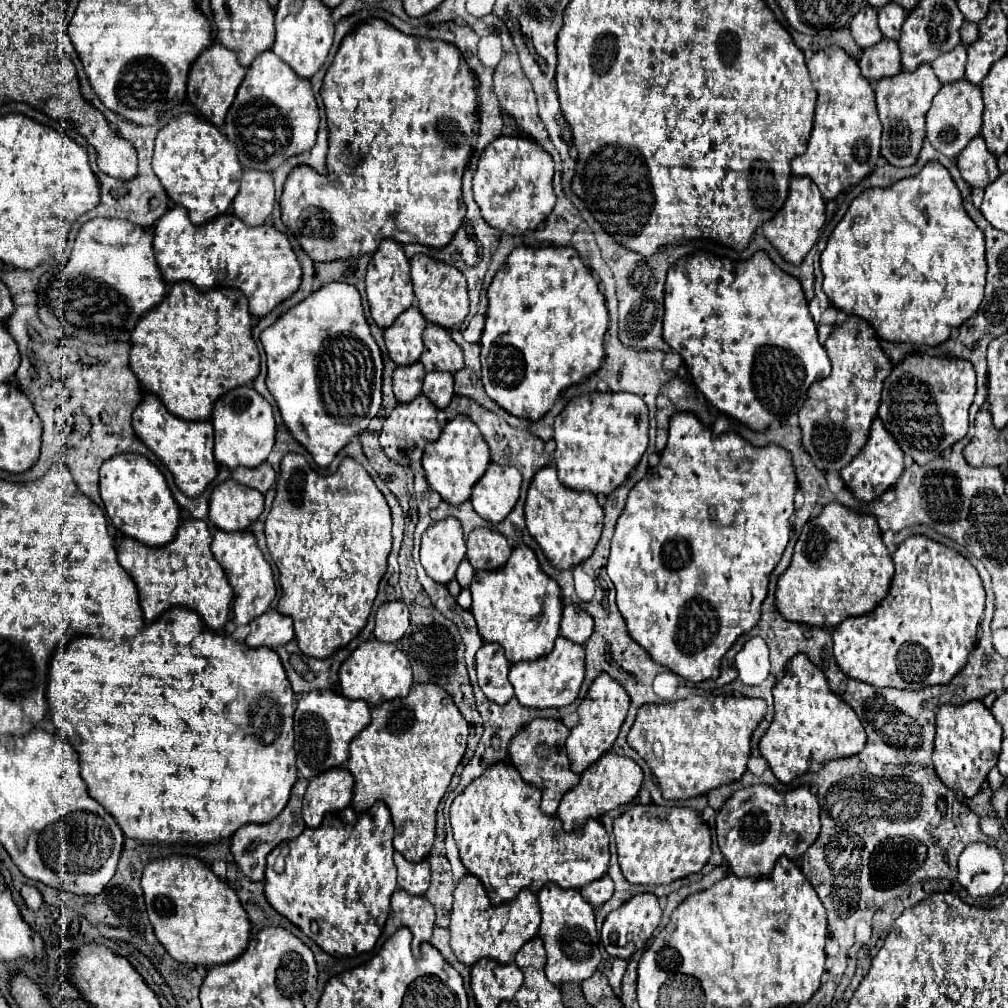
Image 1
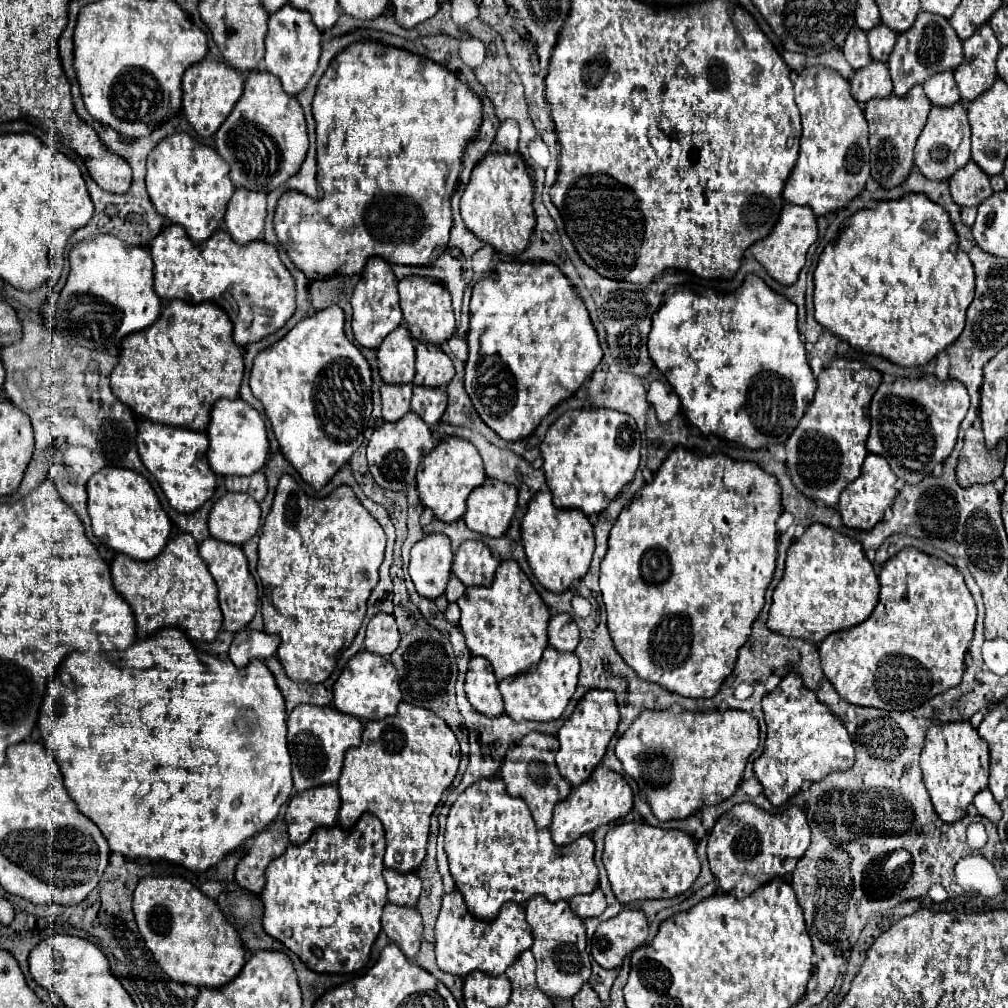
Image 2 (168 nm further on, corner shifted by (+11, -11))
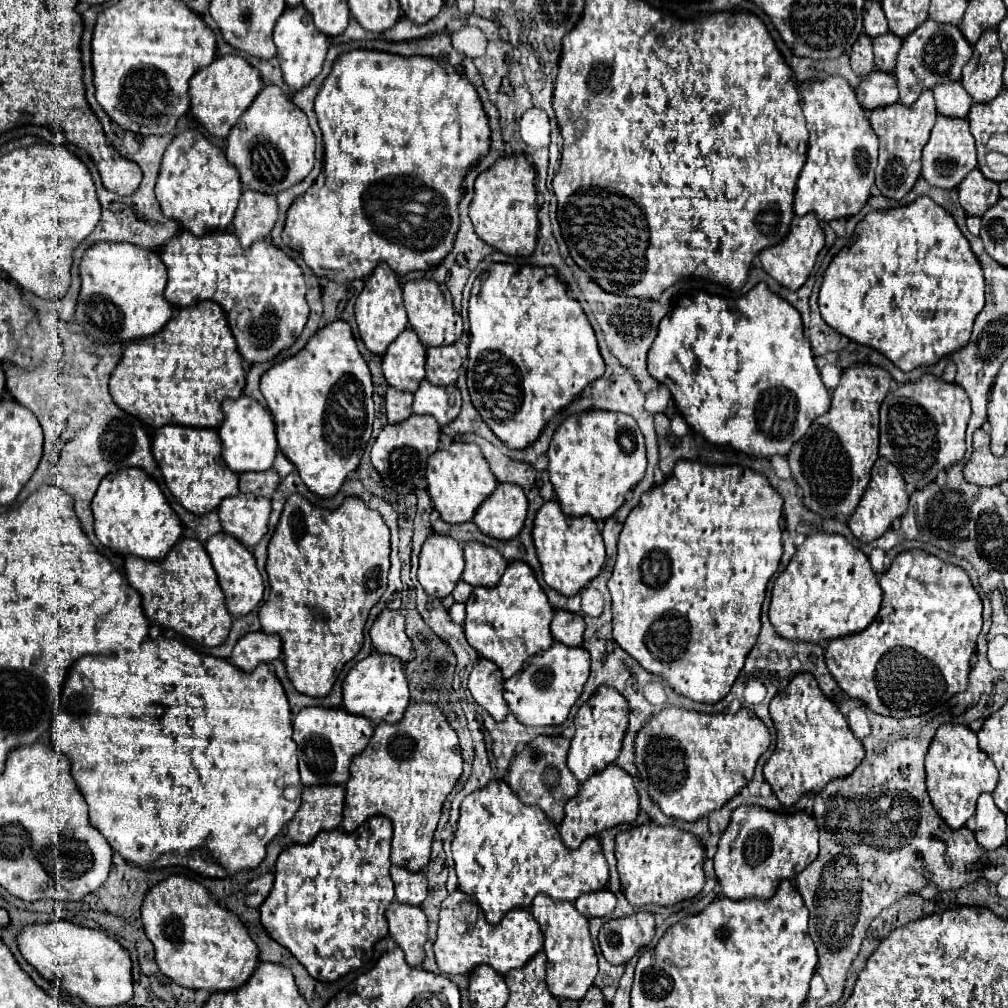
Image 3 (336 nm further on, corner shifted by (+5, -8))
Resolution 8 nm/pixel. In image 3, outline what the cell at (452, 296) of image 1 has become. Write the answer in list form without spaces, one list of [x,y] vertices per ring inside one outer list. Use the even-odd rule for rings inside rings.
[[[429,279],[407,281],[403,285],[403,303],[407,309],[409,325],[417,333],[417,337],[423,345],[439,347],[439,345],[449,345],[449,343],[455,343],[461,339],[461,335],[463,335],[461,315],[453,307],[451,293],[445,291],[439,283],[429,281]]]

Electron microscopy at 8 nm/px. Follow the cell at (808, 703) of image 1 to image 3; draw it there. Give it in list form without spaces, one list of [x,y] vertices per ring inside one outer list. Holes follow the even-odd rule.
[[[797,673],[789,685],[769,703],[771,719],[777,729],[773,755],[763,767],[763,775],[779,803],[789,807],[809,791],[821,791],[831,779],[847,777],[863,761],[865,749],[851,733],[839,707],[829,701],[811,673]]]

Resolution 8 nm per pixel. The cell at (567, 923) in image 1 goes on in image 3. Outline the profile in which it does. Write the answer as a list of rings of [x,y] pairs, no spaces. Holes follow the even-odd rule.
[[[537,893],[537,897],[531,903],[531,913],[545,937],[543,951],[547,955],[549,991],[561,999],[575,999],[575,1001],[583,999],[597,975],[597,955],[589,937],[587,917],[581,915],[571,901],[553,901],[545,893]]]

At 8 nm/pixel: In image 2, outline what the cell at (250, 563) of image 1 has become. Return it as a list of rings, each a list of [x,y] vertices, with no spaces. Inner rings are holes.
[[[205,538],[199,544],[199,554],[205,560],[209,572],[213,574],[217,590],[219,590],[219,606],[223,610],[223,628],[229,632],[243,630],[251,622],[257,610],[257,586],[255,586],[255,578],[251,576],[247,568],[247,558],[243,550],[239,546],[233,546],[215,538]]]

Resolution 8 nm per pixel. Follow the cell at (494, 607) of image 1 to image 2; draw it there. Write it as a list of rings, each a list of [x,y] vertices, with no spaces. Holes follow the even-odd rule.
[[[515,560],[499,564],[491,586],[469,586],[457,604],[461,608],[459,628],[467,648],[473,656],[491,662],[497,680],[515,676],[541,660],[543,650],[547,648],[549,608]]]

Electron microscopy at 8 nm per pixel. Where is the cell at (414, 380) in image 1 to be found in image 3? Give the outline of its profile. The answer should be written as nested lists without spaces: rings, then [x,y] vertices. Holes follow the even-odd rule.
[[[389,387],[385,401],[387,401],[387,421],[389,423],[401,423],[413,413],[413,409],[411,409],[413,393]]]

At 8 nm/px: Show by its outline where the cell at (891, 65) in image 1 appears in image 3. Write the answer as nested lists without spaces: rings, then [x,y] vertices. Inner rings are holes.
[[[879,69],[863,77],[863,81],[859,83],[855,91],[857,91],[857,101],[867,111],[881,107],[881,105],[893,105],[899,101],[895,75],[879,71]]]

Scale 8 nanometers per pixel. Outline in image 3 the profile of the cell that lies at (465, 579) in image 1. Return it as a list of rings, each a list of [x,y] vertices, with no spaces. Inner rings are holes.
[[[459,581],[459,583],[457,583],[457,587],[455,587],[455,591],[453,591],[453,599],[455,599],[457,603],[465,603],[465,601],[469,599],[471,591],[473,591],[473,587],[471,587],[469,583]]]

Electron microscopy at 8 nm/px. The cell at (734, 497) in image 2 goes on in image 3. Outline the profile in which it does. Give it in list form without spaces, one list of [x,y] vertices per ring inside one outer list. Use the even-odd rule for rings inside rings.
[[[679,459],[673,469],[673,475],[665,479],[665,485],[655,485],[641,497],[641,503],[629,513],[619,533],[617,563],[607,583],[611,601],[613,601],[613,637],[617,645],[623,651],[627,651],[635,661],[639,661],[643,669],[665,679],[673,687],[673,691],[677,691],[679,695],[689,697],[693,701],[701,701],[701,703],[717,703],[719,699],[723,699],[729,693],[733,681],[737,679],[745,663],[745,657],[753,649],[755,639],[761,629],[761,605],[765,599],[767,583],[777,571],[781,555],[783,555],[781,519],[783,519],[781,495],[769,485],[769,479],[765,475],[755,473],[751,469],[737,467],[737,465],[703,465],[699,461]]]

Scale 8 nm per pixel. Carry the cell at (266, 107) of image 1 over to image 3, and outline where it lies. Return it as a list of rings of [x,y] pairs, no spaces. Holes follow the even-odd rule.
[[[263,85],[257,101],[253,101],[245,117],[231,129],[225,155],[237,167],[243,187],[277,195],[303,181],[313,169],[315,135],[307,123],[307,115],[277,85]]]

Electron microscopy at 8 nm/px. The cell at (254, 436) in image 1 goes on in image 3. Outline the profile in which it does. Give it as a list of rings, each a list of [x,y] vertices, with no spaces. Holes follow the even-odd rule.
[[[241,395],[239,399],[223,401],[223,425],[219,427],[221,437],[221,457],[233,473],[245,471],[265,471],[271,469],[275,453],[277,453],[277,437],[275,437],[275,421],[271,413],[261,407],[253,397]]]

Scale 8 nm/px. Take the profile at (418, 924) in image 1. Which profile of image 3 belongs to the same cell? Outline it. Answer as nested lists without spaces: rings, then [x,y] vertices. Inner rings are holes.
[[[393,901],[385,911],[389,923],[389,935],[405,951],[405,961],[411,967],[419,967],[425,959],[423,945],[427,941],[427,917],[421,907],[411,907]]]

